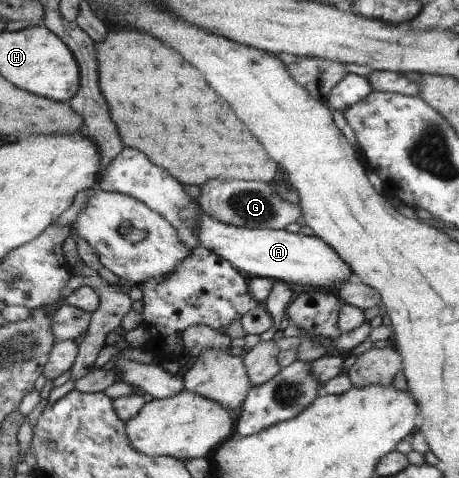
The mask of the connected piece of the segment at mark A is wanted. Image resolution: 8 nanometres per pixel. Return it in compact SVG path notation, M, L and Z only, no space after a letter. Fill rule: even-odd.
M201 210L198 213L196 238L198 245L231 262L233 267L248 277L264 277L281 280L288 284L303 285L335 292L337 281L355 279L350 267L339 254L319 236L289 233L283 229L247 229L222 223L215 216Z

